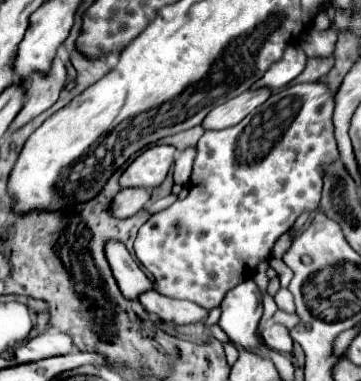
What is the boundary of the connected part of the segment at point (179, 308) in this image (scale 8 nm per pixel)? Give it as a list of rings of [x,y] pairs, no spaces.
[[[155,289],[139,299],[139,303],[145,307],[145,311],[155,313],[161,321],[175,323],[175,325],[191,325],[191,323],[203,323],[207,319],[207,309],[191,303],[191,301],[179,301],[159,295]]]

